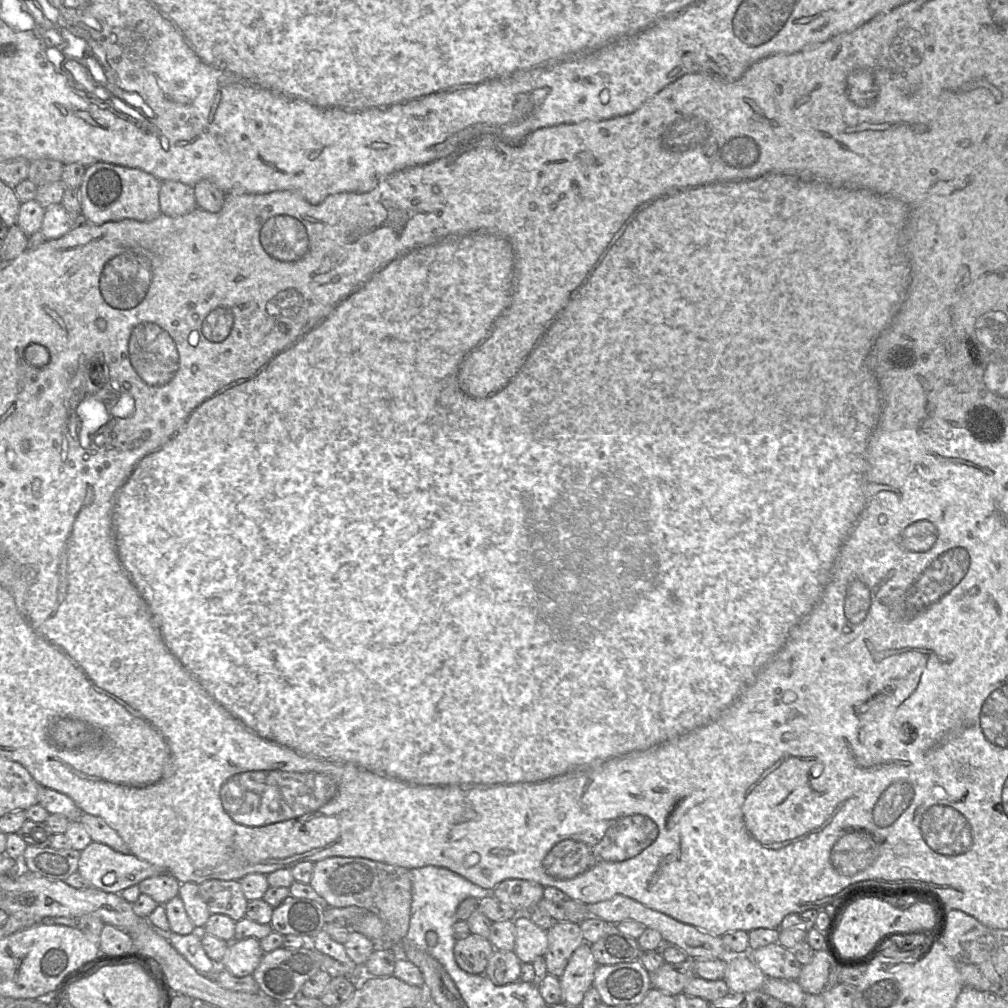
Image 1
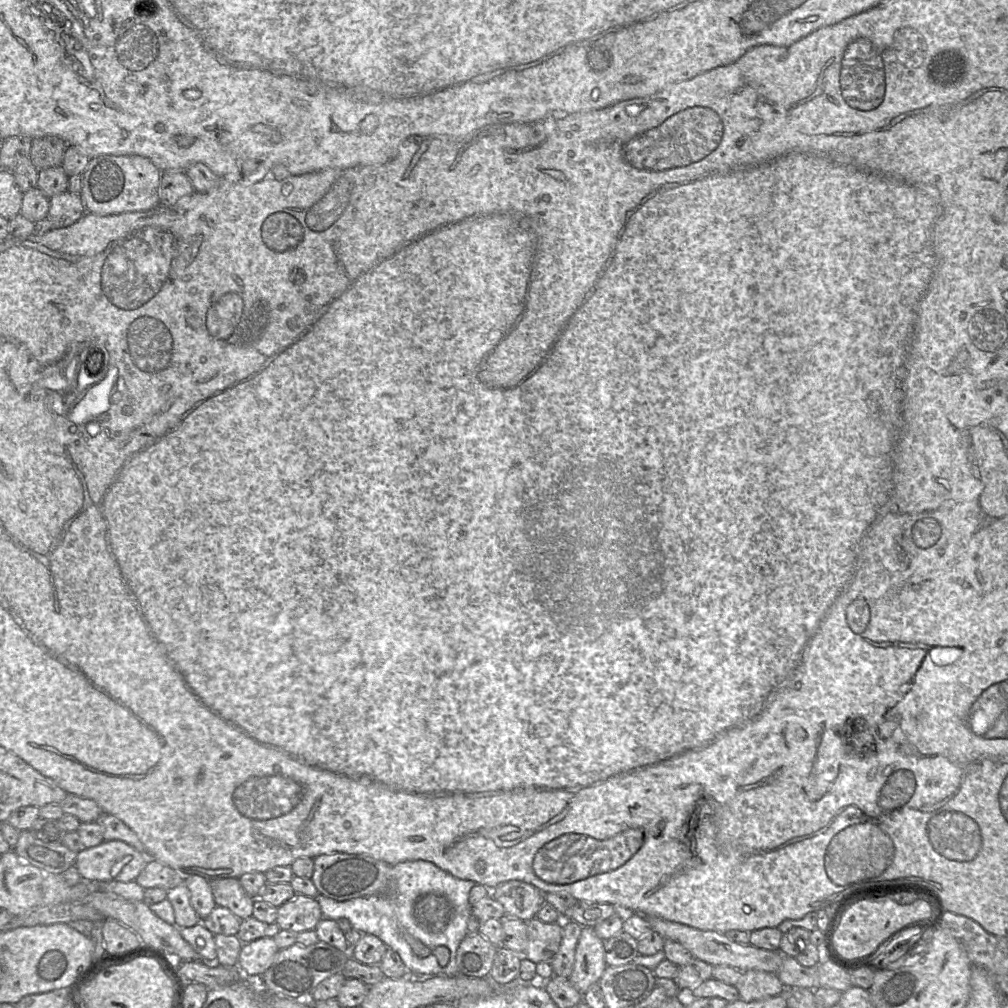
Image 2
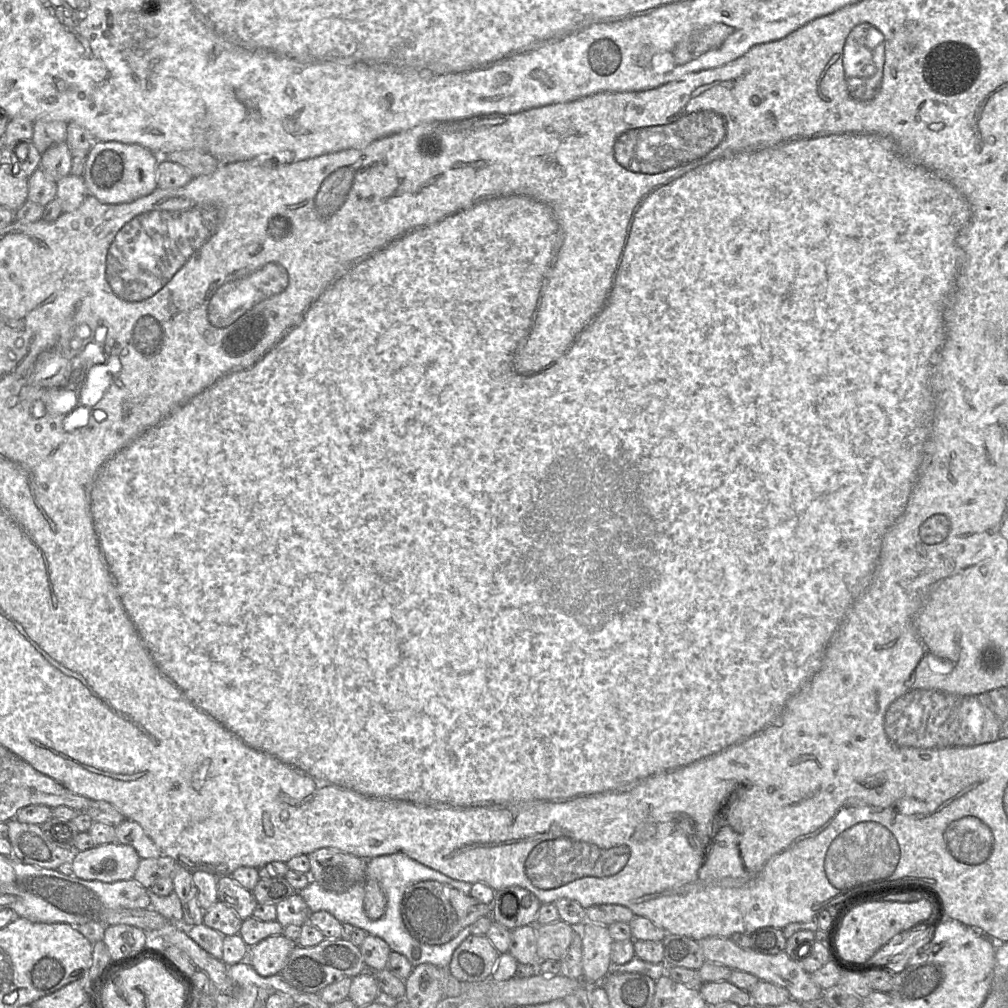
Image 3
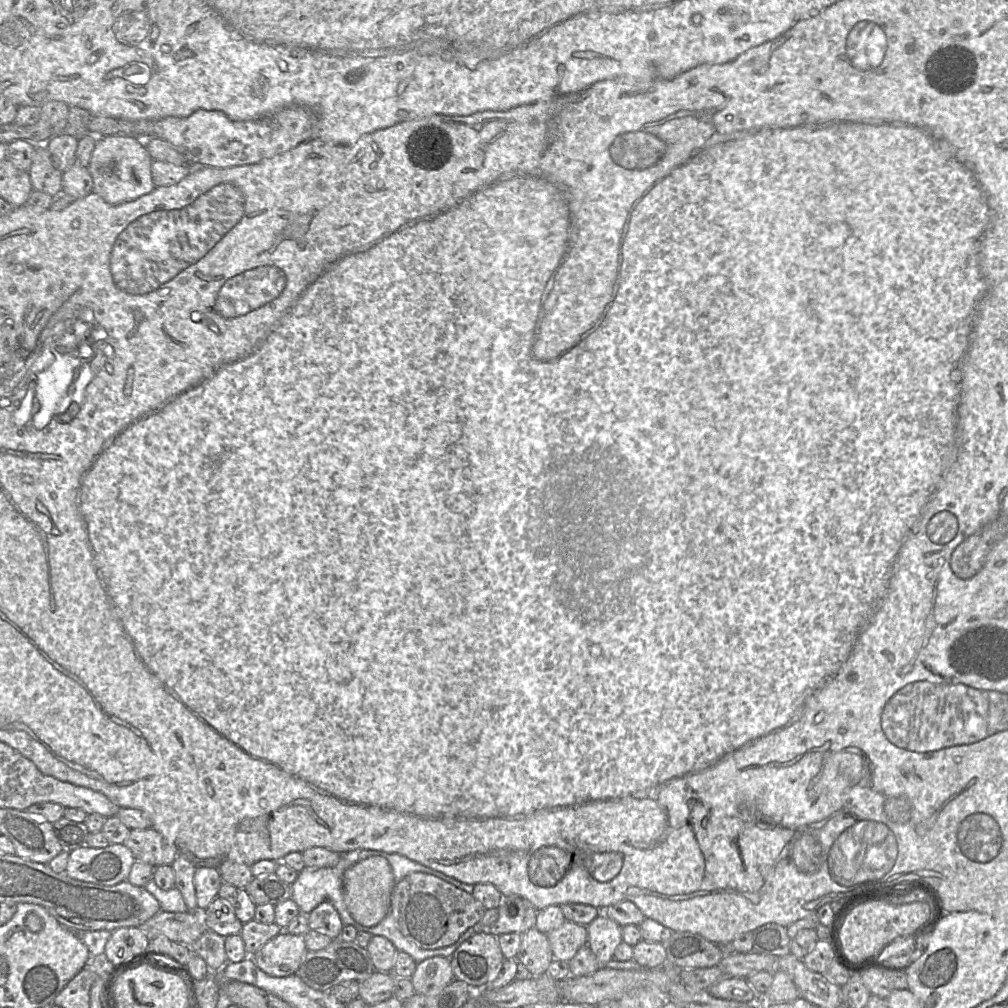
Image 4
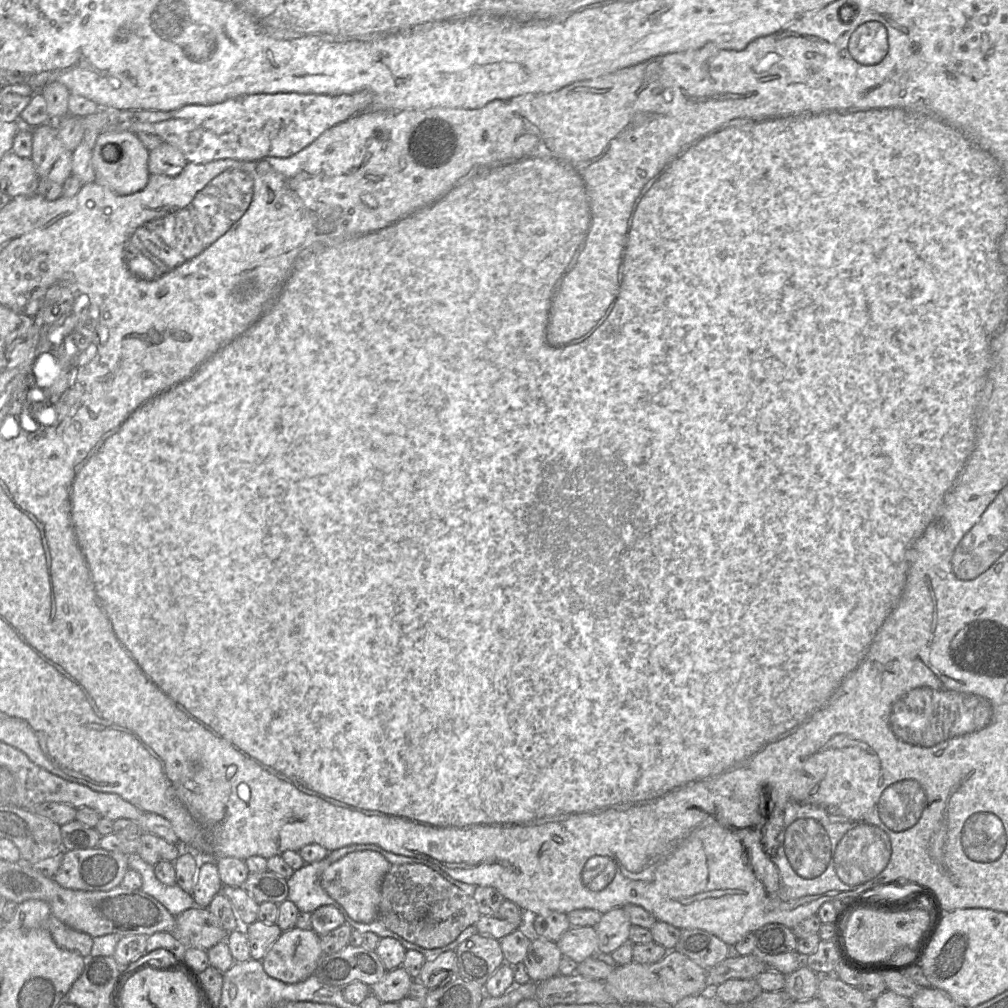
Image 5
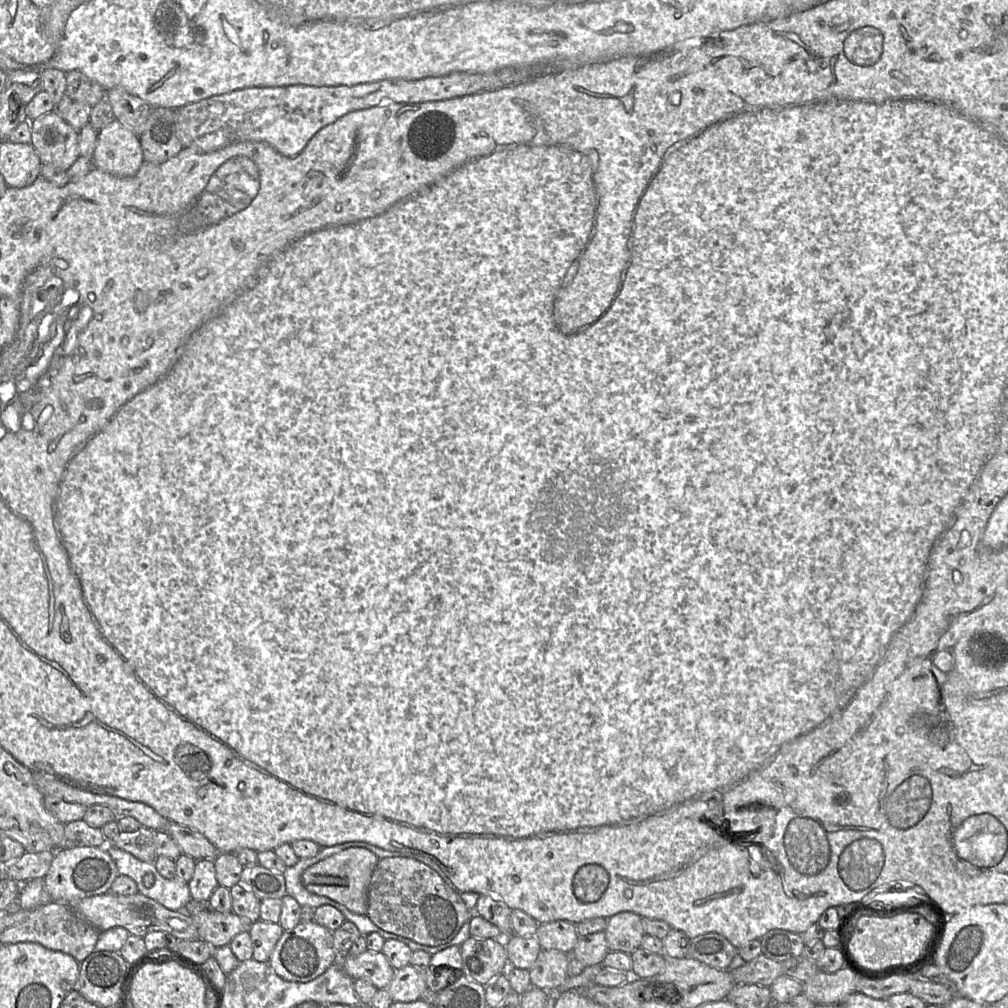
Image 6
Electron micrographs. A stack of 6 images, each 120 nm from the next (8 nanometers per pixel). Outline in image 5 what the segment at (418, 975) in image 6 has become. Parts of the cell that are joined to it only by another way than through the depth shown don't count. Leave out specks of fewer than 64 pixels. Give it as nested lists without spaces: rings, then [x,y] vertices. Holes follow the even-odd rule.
[[[403,967],[387,971],[383,978],[370,987],[370,992],[381,1003],[399,1001],[408,997],[412,978]]]

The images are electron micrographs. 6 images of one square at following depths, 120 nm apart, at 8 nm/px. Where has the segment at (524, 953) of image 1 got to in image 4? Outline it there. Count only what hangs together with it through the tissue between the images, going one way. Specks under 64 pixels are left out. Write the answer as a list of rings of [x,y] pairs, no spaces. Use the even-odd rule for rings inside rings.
[[[566,920],[559,928],[549,932],[547,938],[554,958],[562,961],[570,961],[581,947],[587,945],[587,926]]]

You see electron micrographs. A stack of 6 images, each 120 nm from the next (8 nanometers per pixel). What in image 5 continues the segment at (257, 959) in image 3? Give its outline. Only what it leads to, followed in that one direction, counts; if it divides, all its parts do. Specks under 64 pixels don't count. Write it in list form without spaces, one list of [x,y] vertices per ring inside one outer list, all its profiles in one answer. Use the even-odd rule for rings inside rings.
[[[293,927],[281,933],[261,962],[270,977],[294,984],[314,973],[322,954],[318,934]]]

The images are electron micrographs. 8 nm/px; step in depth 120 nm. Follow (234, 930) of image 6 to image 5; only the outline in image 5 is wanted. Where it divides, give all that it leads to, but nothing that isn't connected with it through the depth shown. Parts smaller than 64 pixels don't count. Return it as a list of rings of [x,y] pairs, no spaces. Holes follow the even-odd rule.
[[[193,906],[175,917],[176,924],[171,932],[186,948],[207,951],[226,940],[228,933],[214,920],[207,908]]]

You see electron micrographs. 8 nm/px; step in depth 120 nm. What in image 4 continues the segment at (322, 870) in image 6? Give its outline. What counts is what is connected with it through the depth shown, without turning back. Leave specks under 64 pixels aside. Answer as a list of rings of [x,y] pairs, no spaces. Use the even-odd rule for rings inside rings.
[[[370,856],[349,867],[343,875],[342,890],[345,905],[353,919],[367,927],[379,924],[390,911],[395,883],[391,865],[385,857]]]

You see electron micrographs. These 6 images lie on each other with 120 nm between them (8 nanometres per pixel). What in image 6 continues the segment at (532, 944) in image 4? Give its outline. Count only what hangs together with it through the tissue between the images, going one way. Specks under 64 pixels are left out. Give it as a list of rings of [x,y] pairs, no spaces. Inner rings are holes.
[[[542,950],[529,970],[531,986],[544,991],[556,990],[569,977],[570,954],[558,950]]]

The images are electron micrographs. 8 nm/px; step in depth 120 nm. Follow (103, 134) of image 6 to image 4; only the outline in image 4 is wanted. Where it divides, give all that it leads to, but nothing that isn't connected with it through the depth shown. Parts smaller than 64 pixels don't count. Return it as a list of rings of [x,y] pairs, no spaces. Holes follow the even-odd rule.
[[[98,136],[87,166],[93,179],[92,191],[110,204],[125,203],[147,194],[155,188],[151,175],[152,162],[153,159],[141,138],[134,136]]]

